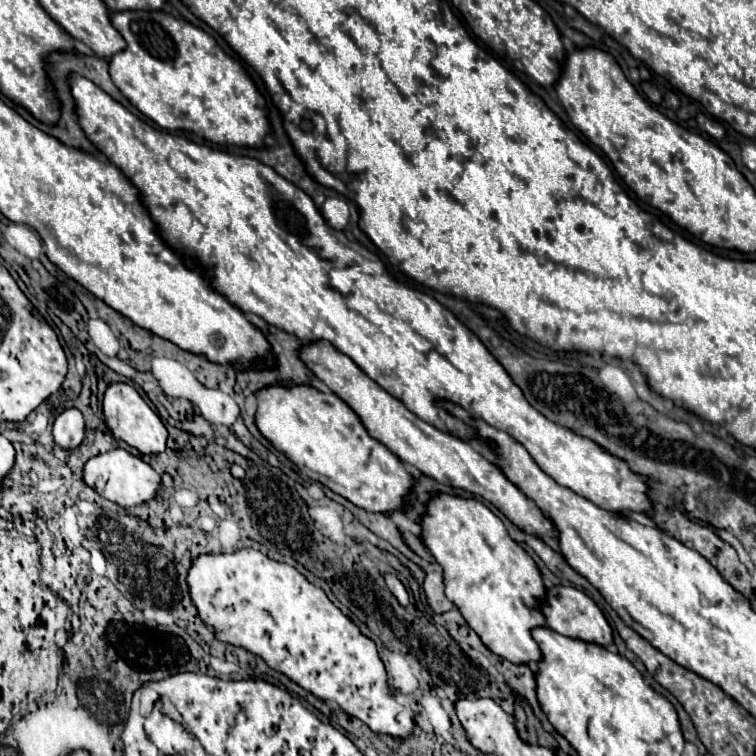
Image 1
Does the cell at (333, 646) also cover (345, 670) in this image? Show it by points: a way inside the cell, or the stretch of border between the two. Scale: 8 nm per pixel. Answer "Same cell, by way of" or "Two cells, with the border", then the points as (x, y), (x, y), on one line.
Same cell, by way of (344, 662)

